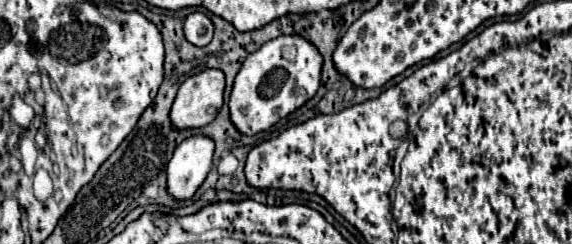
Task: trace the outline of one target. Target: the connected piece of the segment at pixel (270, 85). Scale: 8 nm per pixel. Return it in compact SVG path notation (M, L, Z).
M279 36L265 42L259 50L247 56L235 78L229 108L237 130L253 136L301 108L317 94L321 86L321 68L323 56L319 56L319 50L301 36Z

